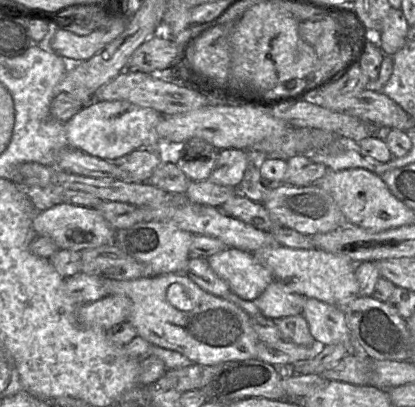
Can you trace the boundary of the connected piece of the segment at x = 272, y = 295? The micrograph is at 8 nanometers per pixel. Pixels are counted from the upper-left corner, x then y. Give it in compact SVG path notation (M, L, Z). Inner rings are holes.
M274 280L253 302L264 317L275 320L301 315L306 299L287 285Z

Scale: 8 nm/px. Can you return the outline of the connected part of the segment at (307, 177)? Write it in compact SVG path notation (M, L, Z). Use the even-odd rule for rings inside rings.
M296 155L287 160L283 184L305 187L313 184L329 172L325 164L312 161L305 155Z

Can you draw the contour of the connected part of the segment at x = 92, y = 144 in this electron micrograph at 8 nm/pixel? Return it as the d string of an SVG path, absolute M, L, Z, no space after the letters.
M93 100L66 123L70 148L112 161L138 149L154 149L160 144L157 125L162 114L127 101Z

